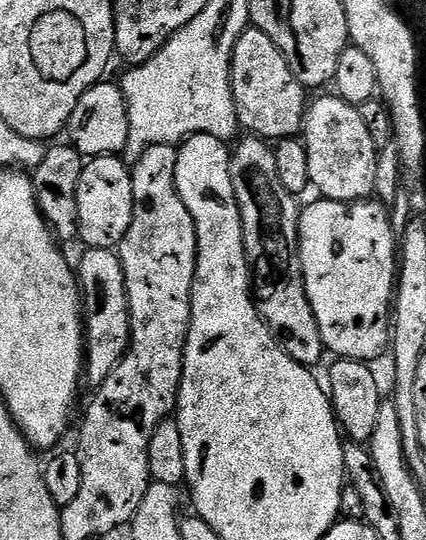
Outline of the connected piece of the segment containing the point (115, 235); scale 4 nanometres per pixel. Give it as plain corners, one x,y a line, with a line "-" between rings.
106,154
100,158
84,161
81,178
77,184
78,237
83,238
82,245
97,250
118,247
129,232
134,203
131,171
122,157

